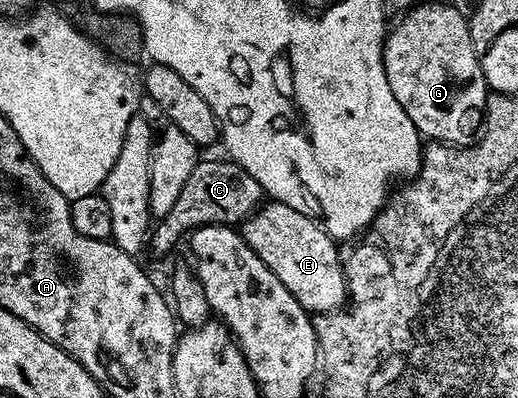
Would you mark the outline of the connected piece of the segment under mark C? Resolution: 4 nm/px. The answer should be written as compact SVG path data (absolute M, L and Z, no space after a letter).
M228 158L222 160L201 159L191 177L184 182L183 192L179 200L172 206L168 214L159 219L153 227L148 244L158 254L166 254L195 228L204 225L225 224L236 226L249 219L250 215L260 208L265 199L265 192L256 178L248 174L243 167Z

